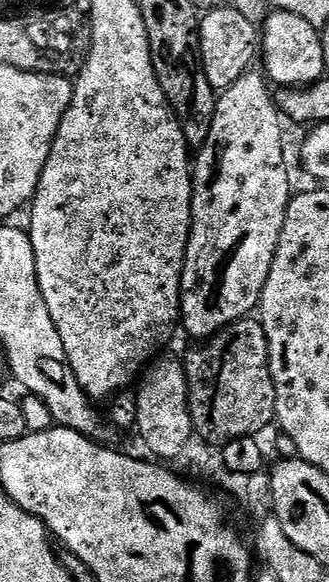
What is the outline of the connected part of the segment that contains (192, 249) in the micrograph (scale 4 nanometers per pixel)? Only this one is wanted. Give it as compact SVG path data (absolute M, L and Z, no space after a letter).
M249 72L242 75L230 88L226 88L217 97L214 120L210 124L210 134L198 148L197 156L192 166L192 227L188 237L188 247L184 257L184 267L180 277L180 317L182 319L182 330L196 340L207 340L217 334L223 326L234 324L240 318L247 318L260 305L260 293L266 284L266 276L270 276L270 264L274 264L274 252L278 248L278 240L282 236L282 224L286 224L286 212L288 204L294 197L294 189L288 183L288 166L284 163L284 134L280 131L282 115L276 109L276 100L270 89L270 82L263 73Z

